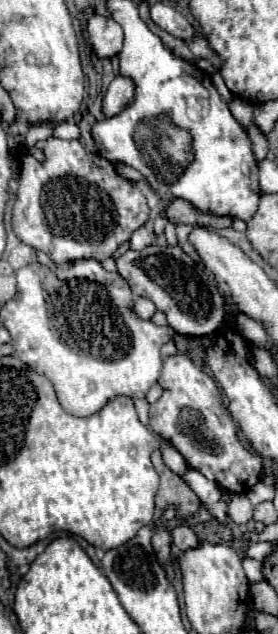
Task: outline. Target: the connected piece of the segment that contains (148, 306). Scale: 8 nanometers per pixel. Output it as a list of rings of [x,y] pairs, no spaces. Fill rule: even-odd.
[[[136,298],[136,300],[134,300],[134,312],[136,312],[142,320],[150,320],[152,314],[156,312],[156,306],[154,306],[154,302],[148,300],[148,298]]]

